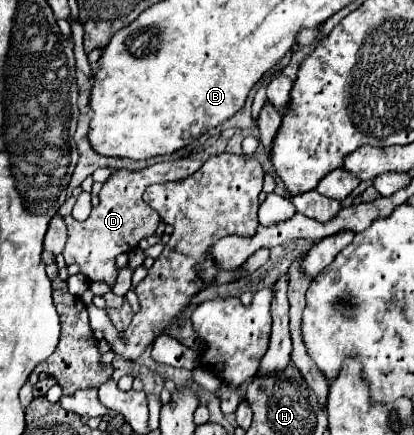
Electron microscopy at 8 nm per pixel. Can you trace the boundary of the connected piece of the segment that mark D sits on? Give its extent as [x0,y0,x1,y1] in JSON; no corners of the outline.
[63,159,201,287]

